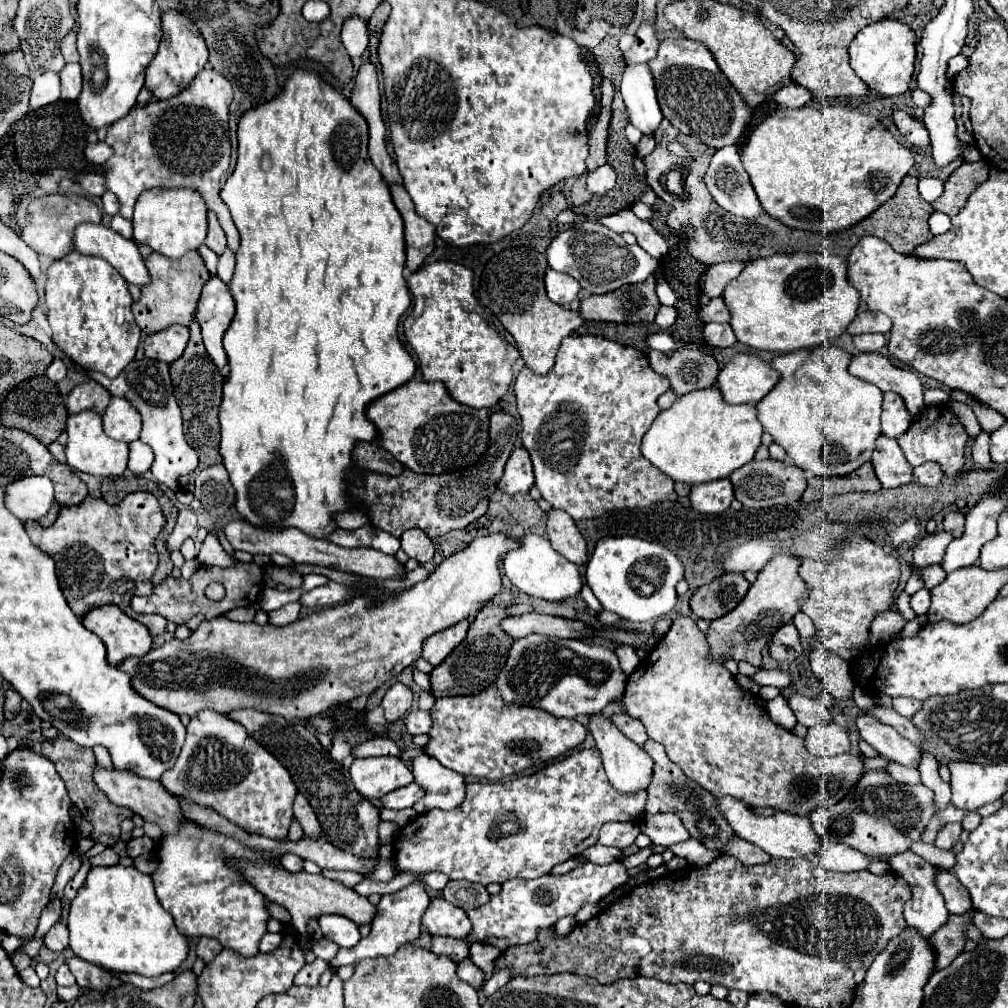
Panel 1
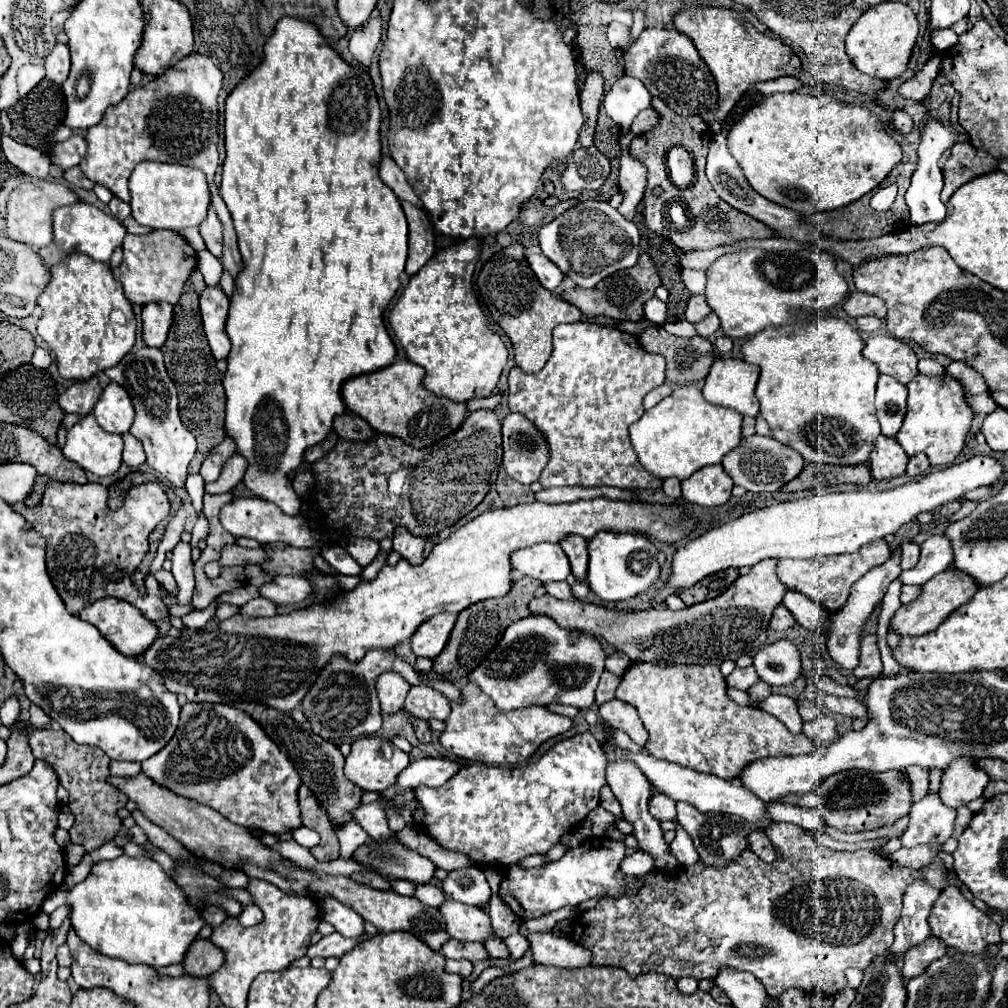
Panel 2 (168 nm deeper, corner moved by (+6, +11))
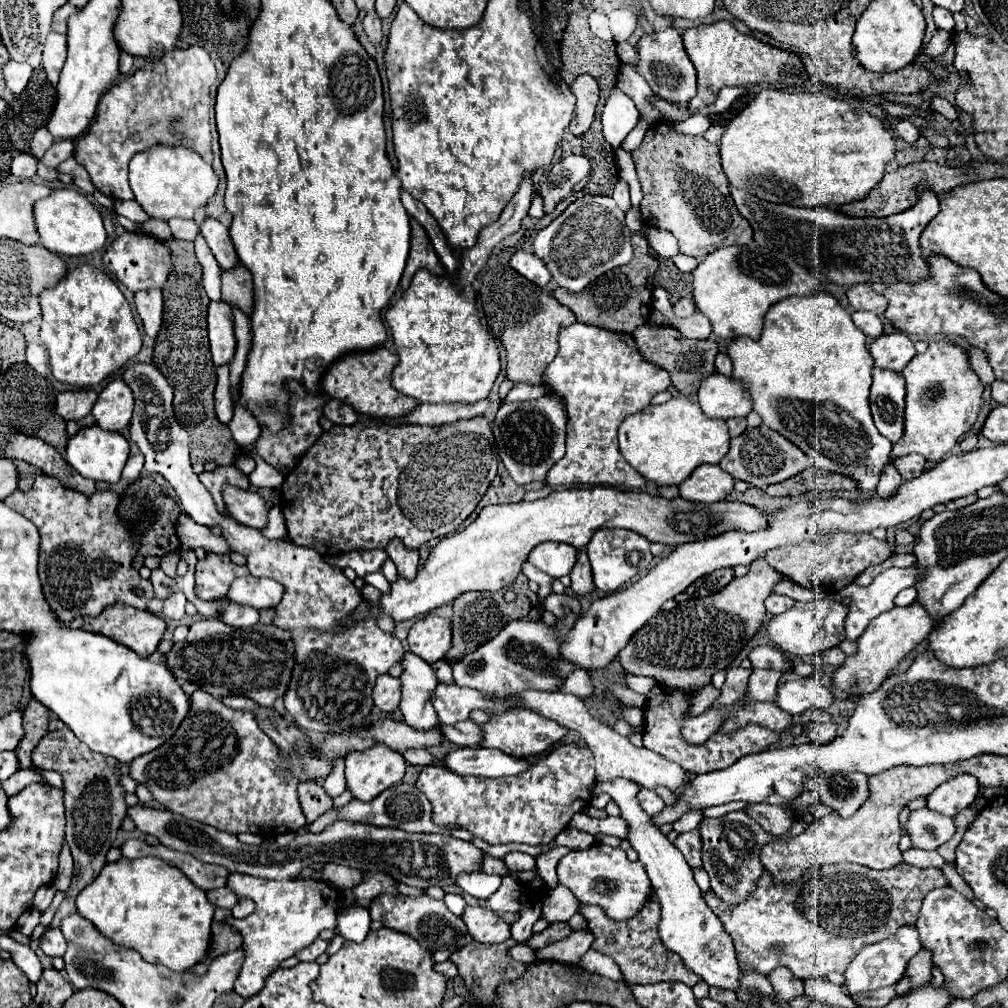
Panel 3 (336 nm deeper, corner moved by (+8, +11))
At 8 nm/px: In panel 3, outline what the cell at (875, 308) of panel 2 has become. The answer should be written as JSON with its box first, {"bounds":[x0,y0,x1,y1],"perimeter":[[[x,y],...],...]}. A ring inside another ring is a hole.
{"bounds":[847,284,887,316],"perimeter":[[[855,284],[847,290],[847,298],[849,298],[849,304],[855,308],[855,310],[869,310],[877,316],[881,316],[887,308],[887,300],[877,294],[871,284]]]}

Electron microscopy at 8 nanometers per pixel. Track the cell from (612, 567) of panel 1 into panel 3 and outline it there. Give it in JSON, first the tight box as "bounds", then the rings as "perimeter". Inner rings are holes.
{"bounds":[587,528,651,594],"perimeter":[[[615,528],[597,530],[591,538],[591,542],[587,544],[587,554],[591,560],[591,568],[593,568],[595,588],[605,594],[617,592],[625,582],[629,582],[633,576],[637,576],[641,570],[645,570],[651,562],[649,540],[633,530],[615,530]]]}

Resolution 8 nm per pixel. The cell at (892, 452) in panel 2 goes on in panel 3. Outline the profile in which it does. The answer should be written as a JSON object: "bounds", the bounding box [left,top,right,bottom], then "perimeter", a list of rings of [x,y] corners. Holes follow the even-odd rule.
{"bounds":[877,462,903,496],"perimeter":[[[889,462],[889,464],[881,470],[881,478],[879,478],[879,484],[877,484],[877,494],[879,494],[879,496],[891,496],[891,492],[895,492],[901,482],[903,482],[901,474],[899,474],[897,468],[893,466],[893,462]]]}

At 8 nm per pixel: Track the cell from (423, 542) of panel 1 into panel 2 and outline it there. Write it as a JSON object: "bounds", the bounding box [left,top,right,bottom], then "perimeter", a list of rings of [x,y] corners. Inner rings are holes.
{"bounds":[393,528,425,566],"perimeter":[[[397,528],[393,534],[393,550],[399,552],[401,558],[405,558],[413,566],[419,566],[423,562],[423,546],[425,538],[417,538],[405,528]]]}

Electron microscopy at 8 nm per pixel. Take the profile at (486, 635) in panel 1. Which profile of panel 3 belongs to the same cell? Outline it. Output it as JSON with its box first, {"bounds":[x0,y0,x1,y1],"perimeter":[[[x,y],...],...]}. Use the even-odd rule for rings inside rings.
{"bounds":[445,574,531,664],"perimeter":[[[521,574],[515,584],[511,586],[511,590],[515,592],[515,602],[507,602],[503,598],[503,592],[469,592],[459,596],[459,600],[455,600],[453,604],[453,648],[447,652],[445,660],[449,664],[459,662],[463,656],[475,652],[475,648],[479,648],[481,644],[489,642],[493,636],[497,636],[497,632],[511,620],[517,618],[529,618],[531,612],[531,590],[527,588],[529,578],[525,574]]]}

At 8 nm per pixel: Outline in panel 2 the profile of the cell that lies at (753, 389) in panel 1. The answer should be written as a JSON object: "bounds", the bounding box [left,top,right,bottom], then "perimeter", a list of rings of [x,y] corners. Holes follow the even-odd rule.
{"bounds":[703,358,759,416],"perimeter":[[[719,358],[713,362],[705,378],[703,398],[709,404],[733,408],[741,416],[757,416],[757,378],[759,368],[755,364],[747,364],[735,358]]]}

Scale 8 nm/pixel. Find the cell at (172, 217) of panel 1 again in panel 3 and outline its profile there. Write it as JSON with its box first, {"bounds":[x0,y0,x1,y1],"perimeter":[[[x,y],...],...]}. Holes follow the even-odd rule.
{"bounds":[129,146,219,222],"perimeter":[[[155,146],[143,154],[135,154],[129,162],[129,182],[135,200],[147,212],[147,216],[165,222],[171,218],[191,220],[197,208],[207,206],[219,184],[213,166],[197,152],[167,146]]]}

